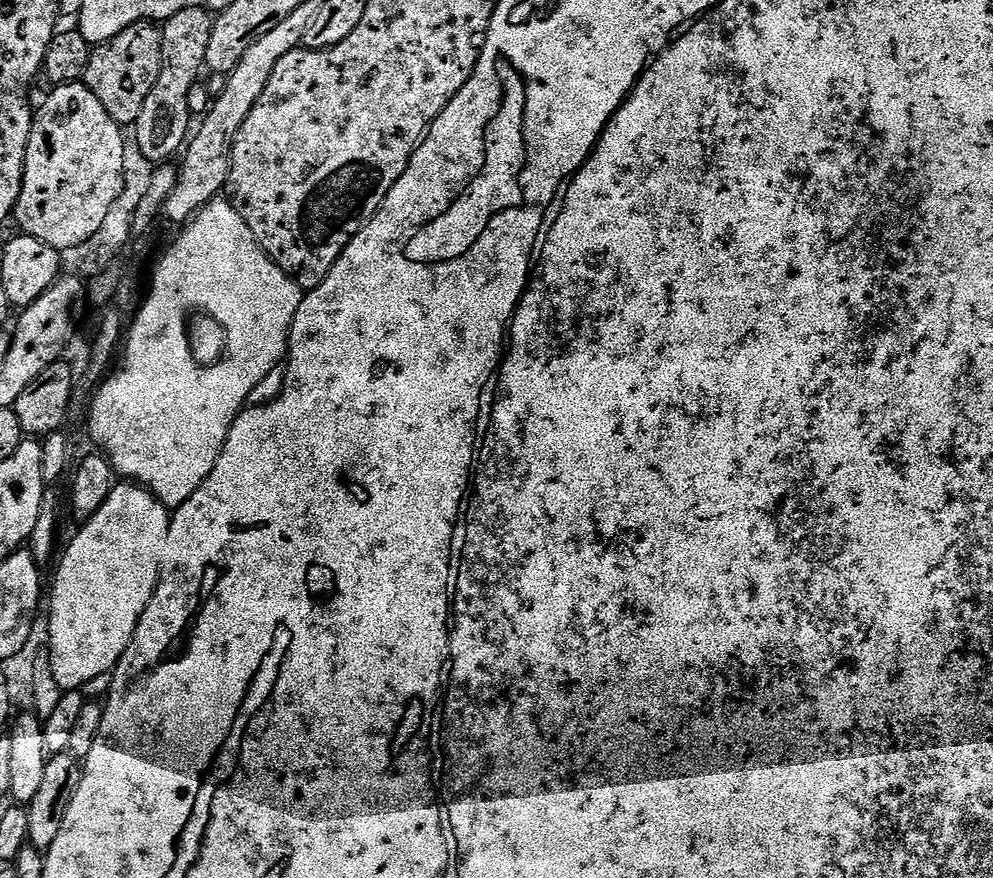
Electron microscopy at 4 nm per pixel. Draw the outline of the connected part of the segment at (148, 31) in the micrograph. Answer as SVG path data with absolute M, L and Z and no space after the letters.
M155 23L135 24L122 34L110 38L105 44L97 44L89 51L88 65L82 83L102 102L102 107L114 122L121 126L135 125L142 106L154 90L162 62L162 38L160 28Z

